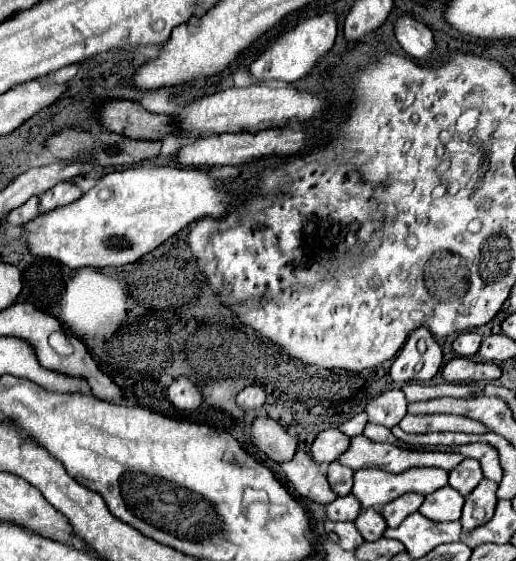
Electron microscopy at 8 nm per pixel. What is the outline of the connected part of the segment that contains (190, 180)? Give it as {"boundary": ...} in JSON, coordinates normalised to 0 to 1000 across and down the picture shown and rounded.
{"boundary":[[[260,294],[240,305],[217,305],[202,312],[171,344],[163,344],[151,358],[112,369],[105,376],[81,380],[58,398],[43,405],[50,415],[50,444],[66,458],[93,458],[124,469],[136,480],[155,476],[233,476],[244,469],[260,469],[275,455],[291,451],[306,437],[314,437],[326,422],[341,419],[364,398],[391,387],[426,387],[446,362],[446,348],[434,344],[419,323],[384,301],[372,298],[291,298],[291,294]]]}

